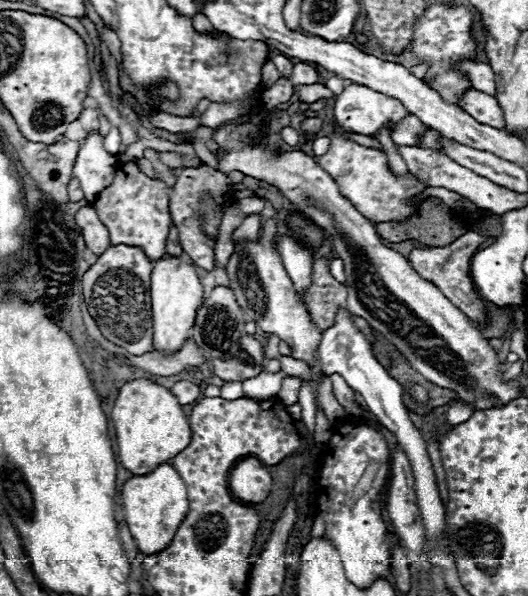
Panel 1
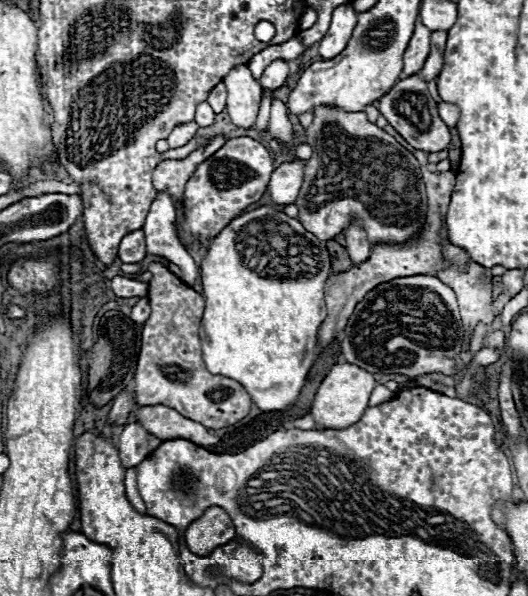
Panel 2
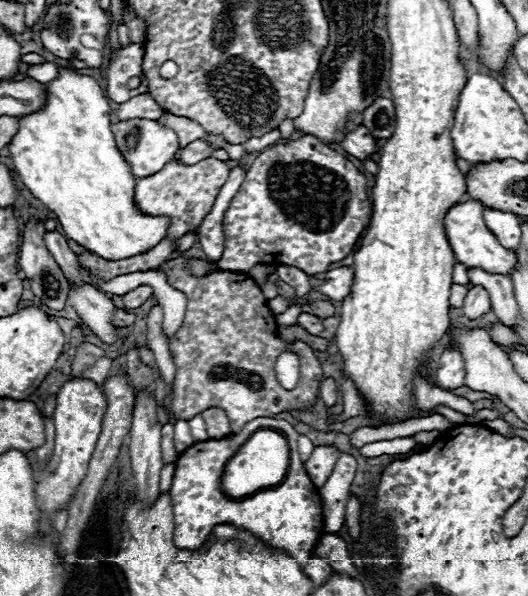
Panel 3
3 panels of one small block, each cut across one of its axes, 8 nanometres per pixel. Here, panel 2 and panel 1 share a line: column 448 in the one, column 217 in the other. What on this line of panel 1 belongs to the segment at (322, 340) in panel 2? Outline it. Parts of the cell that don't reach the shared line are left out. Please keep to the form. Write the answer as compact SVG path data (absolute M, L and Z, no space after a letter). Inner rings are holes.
M200 166L200 168L184 168L180 170L178 174L178 180L176 184L168 190L168 196L170 196L170 214L172 214L172 222L174 226L178 228L178 236L180 236L180 246L182 250L194 260L196 266L204 268L204 270L212 270L216 266L216 260L214 260L214 242L210 238L206 238L202 234L202 228L200 228L200 196L202 192L210 192L214 196L214 200L218 204L222 204L228 196L230 196L230 178L210 166Z

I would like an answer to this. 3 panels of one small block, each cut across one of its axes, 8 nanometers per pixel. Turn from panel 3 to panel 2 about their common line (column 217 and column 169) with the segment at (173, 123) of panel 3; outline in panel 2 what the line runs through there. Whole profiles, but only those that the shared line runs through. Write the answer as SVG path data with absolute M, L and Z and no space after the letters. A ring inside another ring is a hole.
M190 122L190 124L180 124L178 128L174 128L172 134L168 136L170 148L180 148L180 146L184 146L190 138L196 136L196 130L198 130L198 124L194 124L194 122Z

